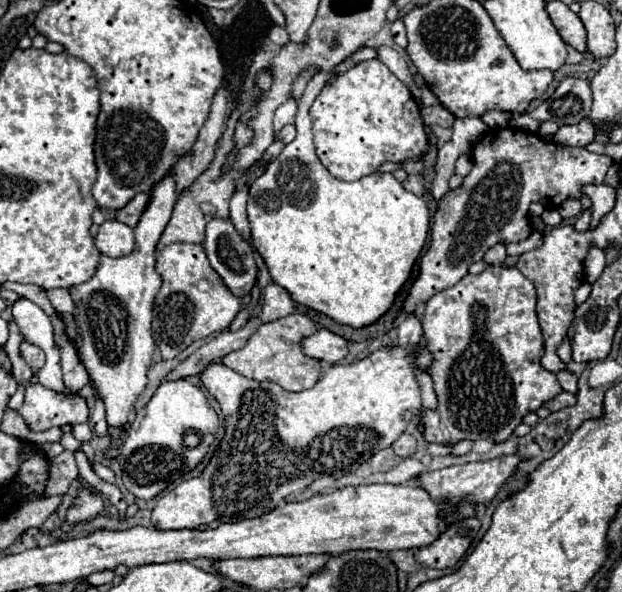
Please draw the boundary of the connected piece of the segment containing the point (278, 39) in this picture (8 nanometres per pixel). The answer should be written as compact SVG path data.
M274 26L272 30L270 30L270 40L272 42L276 42L278 46L286 46L288 42L290 42L290 38L288 38L288 32L282 28L282 26Z

